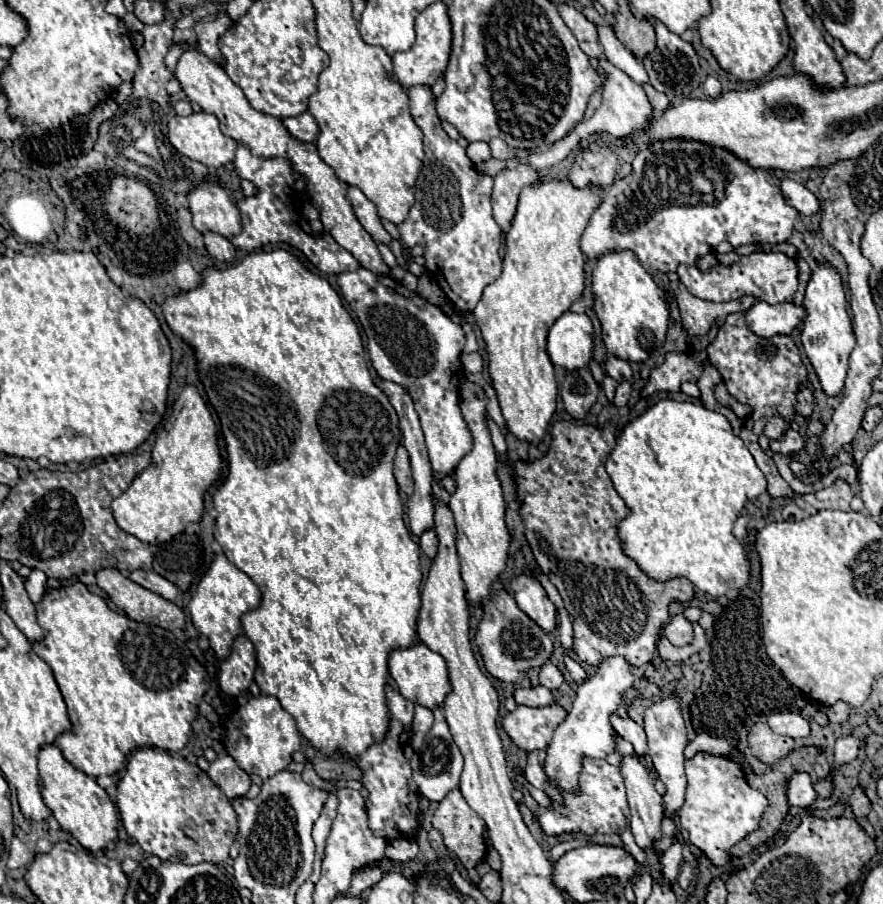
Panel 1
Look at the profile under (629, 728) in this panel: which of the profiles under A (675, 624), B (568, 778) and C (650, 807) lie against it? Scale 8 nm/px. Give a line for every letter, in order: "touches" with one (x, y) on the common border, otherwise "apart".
A: apart
B: touches (612, 725)
C: touches (628, 742)

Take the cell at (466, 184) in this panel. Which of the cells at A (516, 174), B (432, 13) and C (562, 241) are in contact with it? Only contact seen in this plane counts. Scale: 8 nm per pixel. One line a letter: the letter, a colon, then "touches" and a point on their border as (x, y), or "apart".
A: touches (491, 209)
B: touches (419, 84)
C: touches (496, 279)

